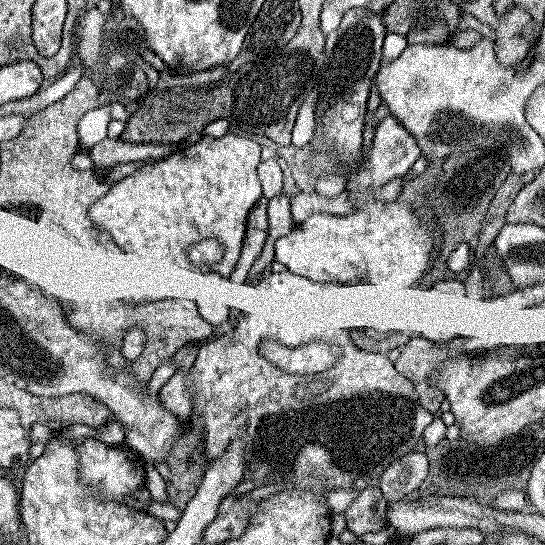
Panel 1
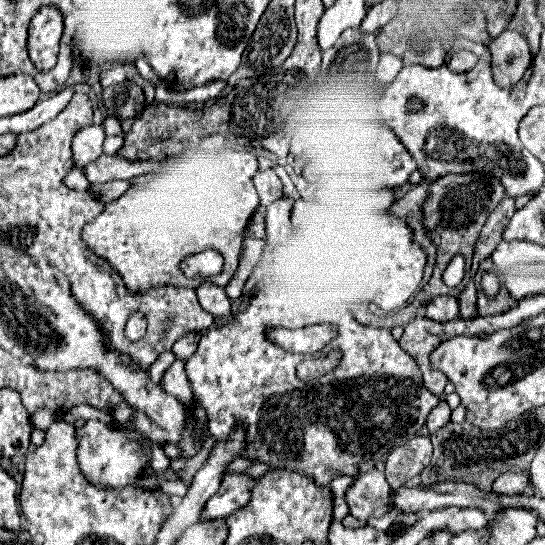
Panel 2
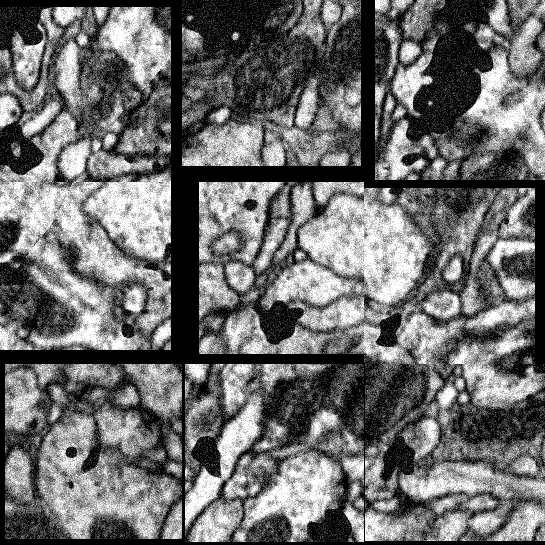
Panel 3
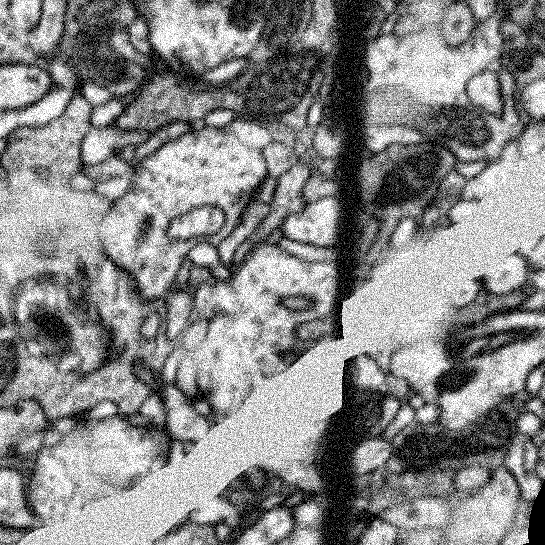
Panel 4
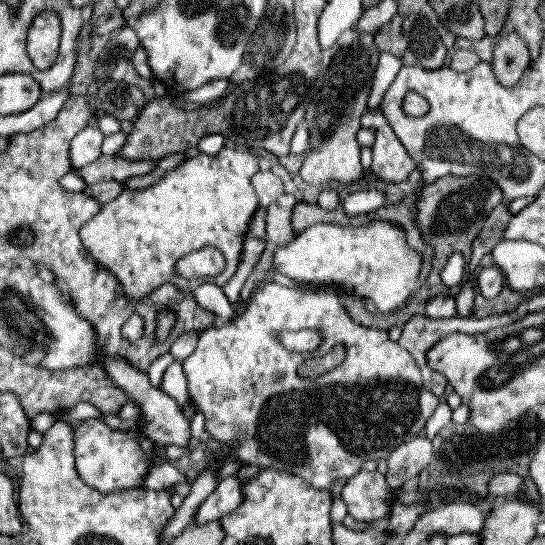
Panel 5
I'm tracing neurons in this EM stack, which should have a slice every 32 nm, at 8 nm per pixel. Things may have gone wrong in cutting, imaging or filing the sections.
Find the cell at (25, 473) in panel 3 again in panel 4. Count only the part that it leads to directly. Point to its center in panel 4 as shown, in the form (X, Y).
(1, 498)

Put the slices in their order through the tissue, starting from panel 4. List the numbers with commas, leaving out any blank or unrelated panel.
4, 5, 2, 1, 3

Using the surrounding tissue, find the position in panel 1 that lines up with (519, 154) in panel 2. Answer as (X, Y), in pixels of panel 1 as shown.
(523, 133)

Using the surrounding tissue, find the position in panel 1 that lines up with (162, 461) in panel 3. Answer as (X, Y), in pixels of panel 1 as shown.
(146, 502)

